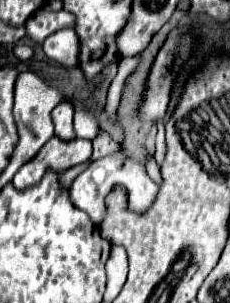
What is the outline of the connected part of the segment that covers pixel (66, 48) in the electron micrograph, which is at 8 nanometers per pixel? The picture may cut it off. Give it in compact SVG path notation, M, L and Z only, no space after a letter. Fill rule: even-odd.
M63 27L61 31L49 35L43 43L43 51L49 59L63 63L65 67L77 67L79 39L73 27Z

